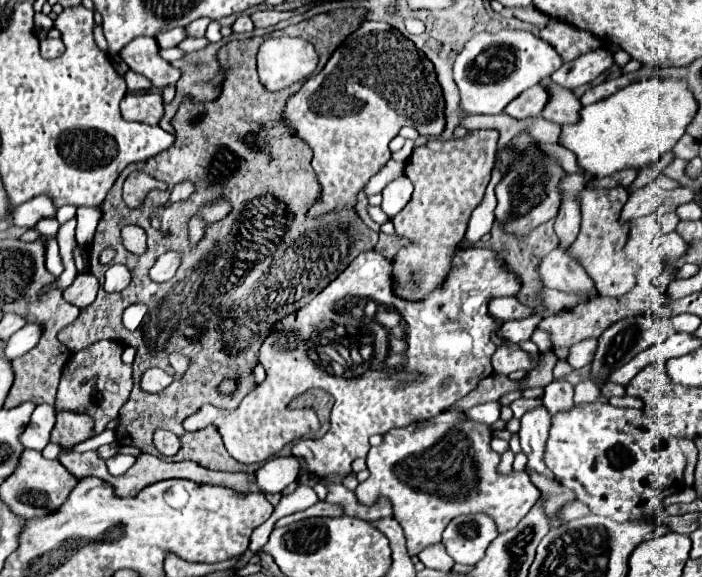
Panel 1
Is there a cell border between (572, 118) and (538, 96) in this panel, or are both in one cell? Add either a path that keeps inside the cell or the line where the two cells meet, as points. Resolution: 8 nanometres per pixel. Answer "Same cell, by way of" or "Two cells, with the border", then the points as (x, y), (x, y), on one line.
Two cells, with the border (541, 84), (542, 86), (547, 87), (547, 89), (551, 93), (550, 101), (548, 102), (548, 105), (544, 108), (544, 110), (542, 110), (541, 117)

